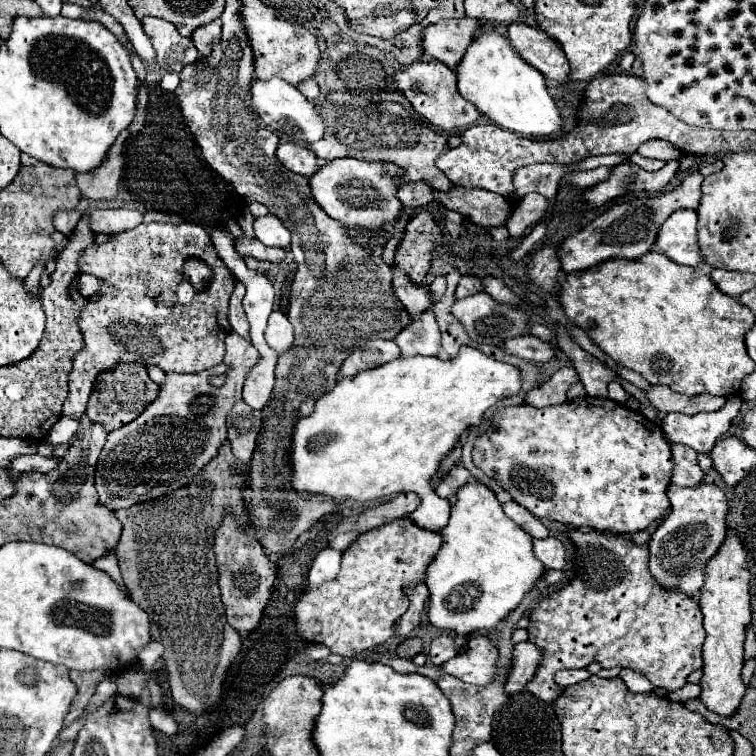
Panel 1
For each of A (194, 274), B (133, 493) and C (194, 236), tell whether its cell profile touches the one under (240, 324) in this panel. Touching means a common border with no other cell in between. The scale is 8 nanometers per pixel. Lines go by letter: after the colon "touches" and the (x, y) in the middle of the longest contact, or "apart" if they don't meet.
A: apart
B: touches (240, 335)
C: touches (228, 305)

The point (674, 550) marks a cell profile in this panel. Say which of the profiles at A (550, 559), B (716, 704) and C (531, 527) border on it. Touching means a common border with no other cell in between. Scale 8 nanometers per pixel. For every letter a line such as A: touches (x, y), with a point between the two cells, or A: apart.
A: apart
B: touches (708, 563)
C: apart

